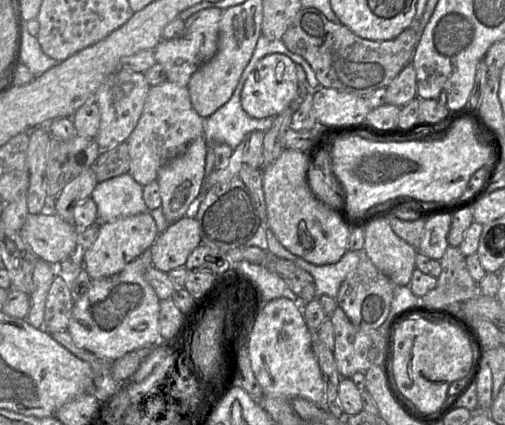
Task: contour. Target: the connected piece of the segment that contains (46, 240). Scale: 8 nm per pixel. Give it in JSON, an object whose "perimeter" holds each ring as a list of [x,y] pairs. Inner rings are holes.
{"perimeter":[[[56,213],[29,214],[20,235],[31,251],[49,264],[62,262],[75,251],[78,228]]]}

